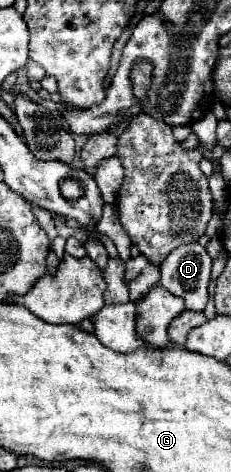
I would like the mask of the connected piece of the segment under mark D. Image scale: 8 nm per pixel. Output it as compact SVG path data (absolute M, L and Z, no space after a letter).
M199 242L185 244L171 252L161 268L161 284L173 296L183 298L187 310L203 312L209 300L209 280L211 256Z

